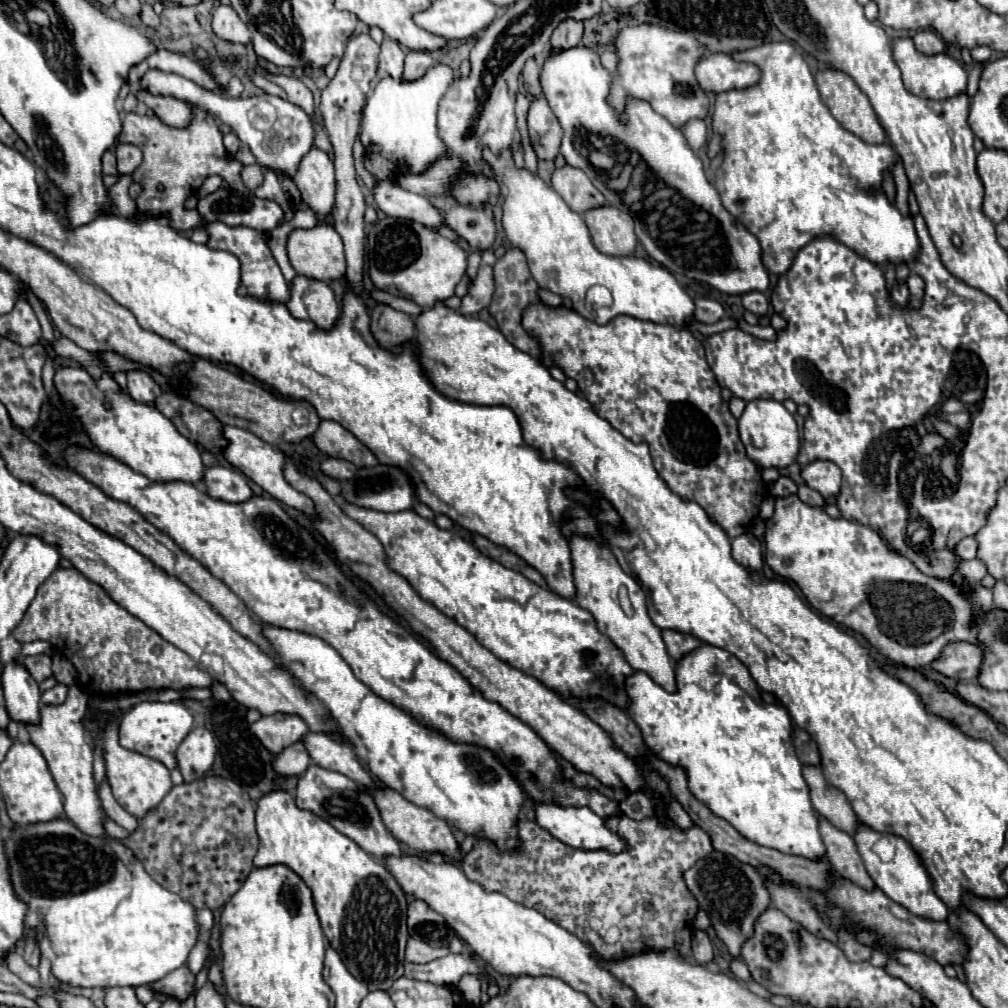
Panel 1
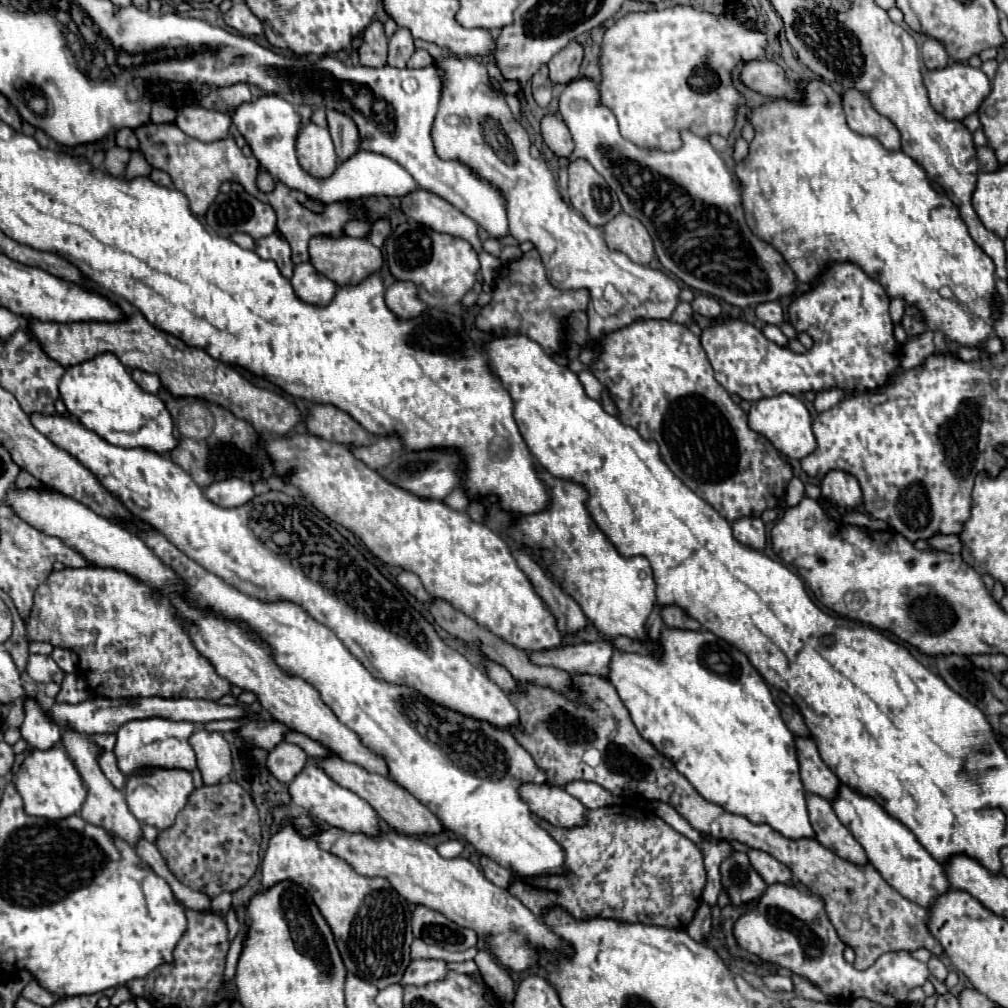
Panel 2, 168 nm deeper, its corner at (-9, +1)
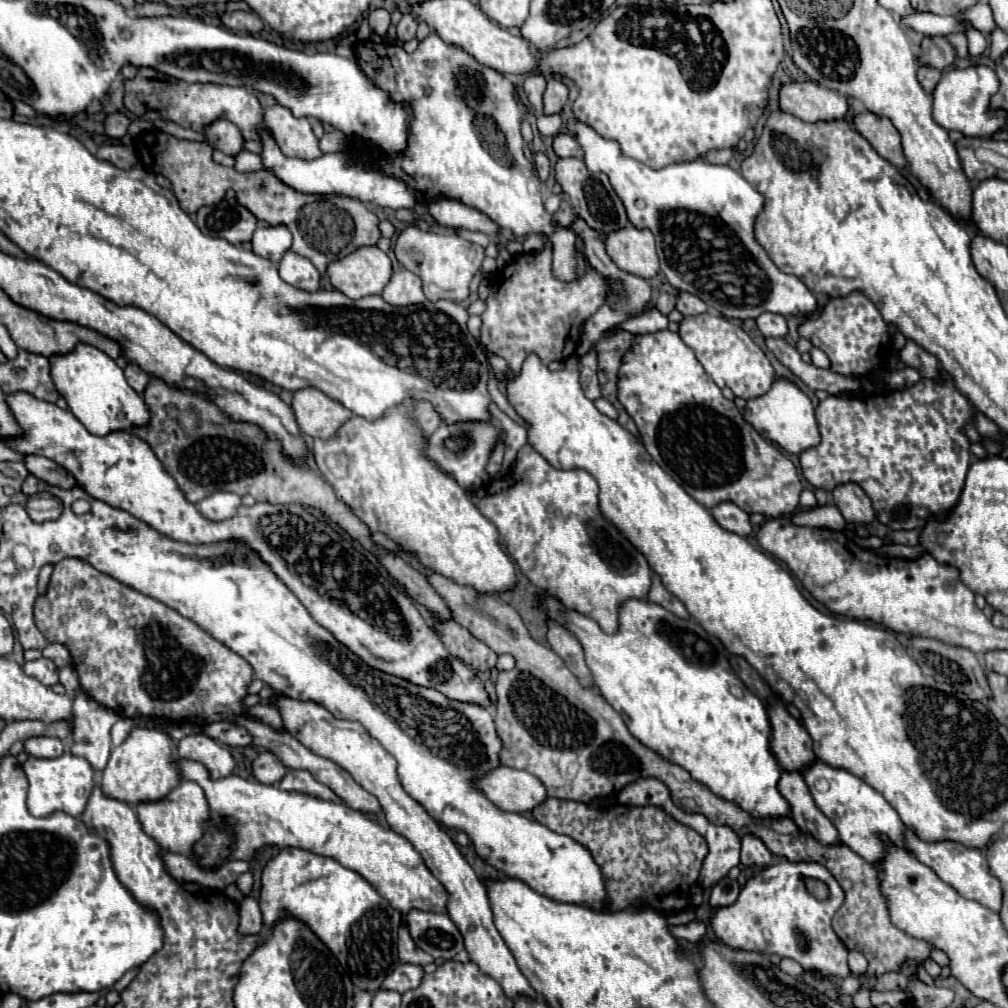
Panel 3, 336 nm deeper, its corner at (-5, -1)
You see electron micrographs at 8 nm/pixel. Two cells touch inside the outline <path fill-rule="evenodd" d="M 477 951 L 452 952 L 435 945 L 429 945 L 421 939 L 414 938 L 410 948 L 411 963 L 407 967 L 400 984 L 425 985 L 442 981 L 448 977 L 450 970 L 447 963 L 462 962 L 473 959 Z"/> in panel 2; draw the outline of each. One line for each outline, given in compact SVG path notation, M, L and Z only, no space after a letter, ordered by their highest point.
M414 938L413 943L410 948L411 960L417 959L435 959L443 960L447 963L450 962L462 962L467 961L467 959L473 959L477 951L463 951L463 952L452 952L447 951L441 947L435 945L429 945L421 939Z
M435 959L412 960L407 967L400 984L405 985L425 985L434 981L442 981L448 977L450 970L447 962Z

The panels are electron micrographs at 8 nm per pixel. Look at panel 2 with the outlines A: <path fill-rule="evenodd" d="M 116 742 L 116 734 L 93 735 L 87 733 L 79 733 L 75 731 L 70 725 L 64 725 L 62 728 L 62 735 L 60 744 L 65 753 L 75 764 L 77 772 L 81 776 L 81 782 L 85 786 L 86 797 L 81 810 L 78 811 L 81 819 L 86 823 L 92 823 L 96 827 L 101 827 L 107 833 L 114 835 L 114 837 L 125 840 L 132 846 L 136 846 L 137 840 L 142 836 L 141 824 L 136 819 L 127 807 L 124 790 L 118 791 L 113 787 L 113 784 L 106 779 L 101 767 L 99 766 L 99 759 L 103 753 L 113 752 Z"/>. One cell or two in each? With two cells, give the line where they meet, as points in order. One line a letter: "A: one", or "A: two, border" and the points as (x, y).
A: one

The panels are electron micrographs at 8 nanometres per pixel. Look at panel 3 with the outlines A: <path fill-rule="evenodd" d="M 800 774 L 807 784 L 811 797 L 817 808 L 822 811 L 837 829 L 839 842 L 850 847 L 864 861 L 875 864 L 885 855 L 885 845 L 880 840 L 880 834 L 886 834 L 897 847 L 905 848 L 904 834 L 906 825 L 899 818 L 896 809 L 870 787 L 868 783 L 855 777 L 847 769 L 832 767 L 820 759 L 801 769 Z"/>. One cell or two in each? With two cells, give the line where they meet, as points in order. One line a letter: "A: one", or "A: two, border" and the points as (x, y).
A: one

